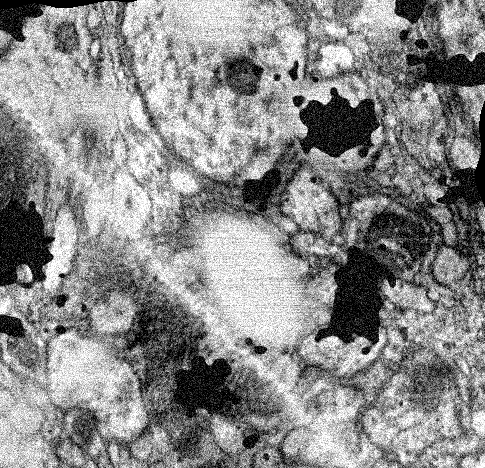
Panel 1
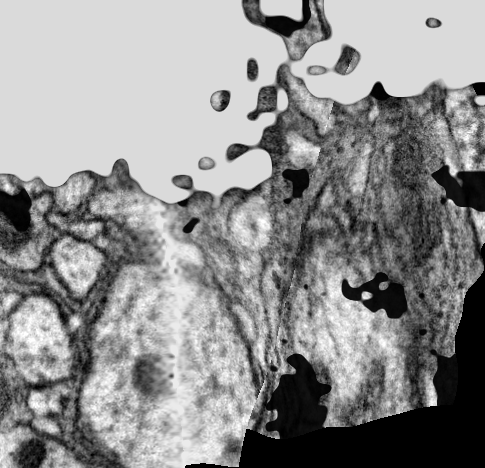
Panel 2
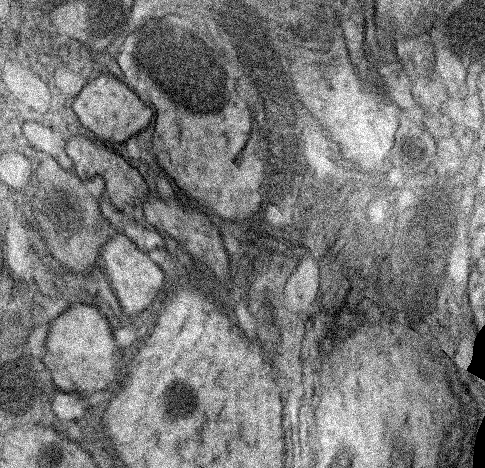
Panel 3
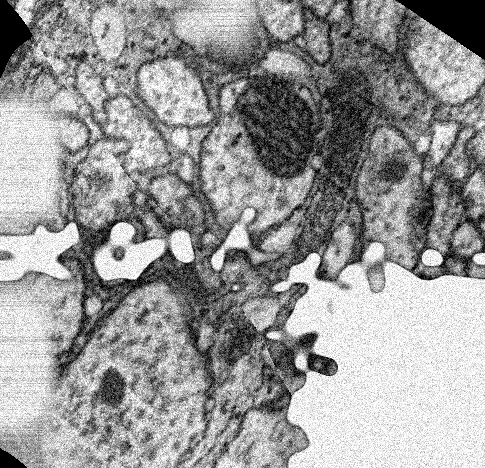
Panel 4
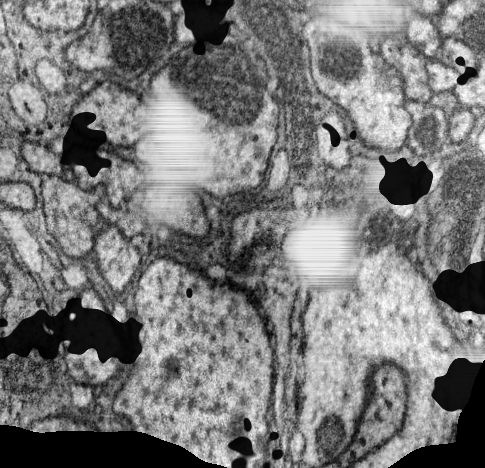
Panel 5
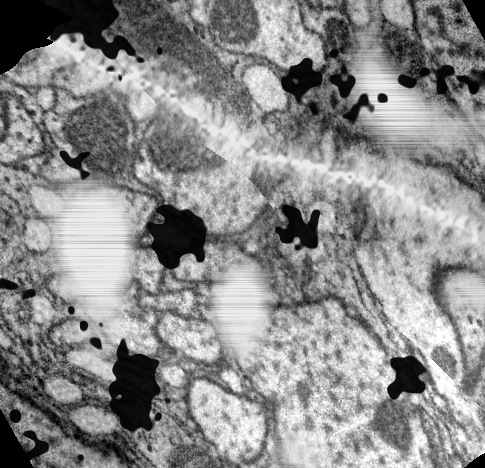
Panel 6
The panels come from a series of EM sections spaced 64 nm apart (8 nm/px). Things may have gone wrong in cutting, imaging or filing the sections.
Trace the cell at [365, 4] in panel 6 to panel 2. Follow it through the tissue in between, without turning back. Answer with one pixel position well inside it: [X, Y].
[420, 104]

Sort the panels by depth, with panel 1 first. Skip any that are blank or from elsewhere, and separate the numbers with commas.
1, 2, 3, 4, 5, 6

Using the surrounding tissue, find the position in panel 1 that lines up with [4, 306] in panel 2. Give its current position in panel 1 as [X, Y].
[384, 154]

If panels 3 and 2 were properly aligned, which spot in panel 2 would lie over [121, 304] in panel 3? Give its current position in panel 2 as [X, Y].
[67, 290]

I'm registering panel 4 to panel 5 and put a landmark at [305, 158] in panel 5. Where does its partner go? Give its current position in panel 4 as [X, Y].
[315, 237]

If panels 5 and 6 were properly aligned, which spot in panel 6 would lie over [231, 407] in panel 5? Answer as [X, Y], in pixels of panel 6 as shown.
[376, 409]

